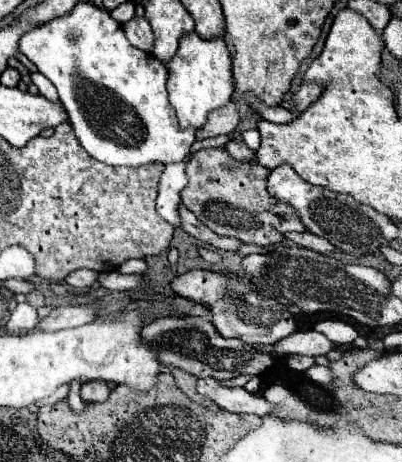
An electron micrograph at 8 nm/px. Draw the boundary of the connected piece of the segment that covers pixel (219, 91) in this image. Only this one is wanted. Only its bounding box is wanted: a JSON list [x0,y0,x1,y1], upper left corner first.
[166,33,234,131]

